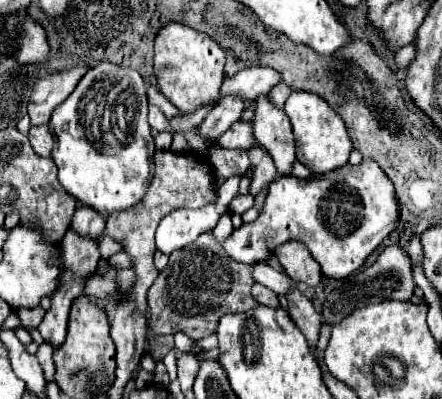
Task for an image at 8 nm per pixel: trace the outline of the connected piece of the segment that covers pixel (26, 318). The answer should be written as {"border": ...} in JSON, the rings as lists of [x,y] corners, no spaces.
{"border":[[[33,307],[33,309],[19,309],[19,317],[21,317],[21,323],[23,327],[29,331],[29,329],[35,329],[39,325],[39,321],[43,319],[45,311],[41,307]]]}

